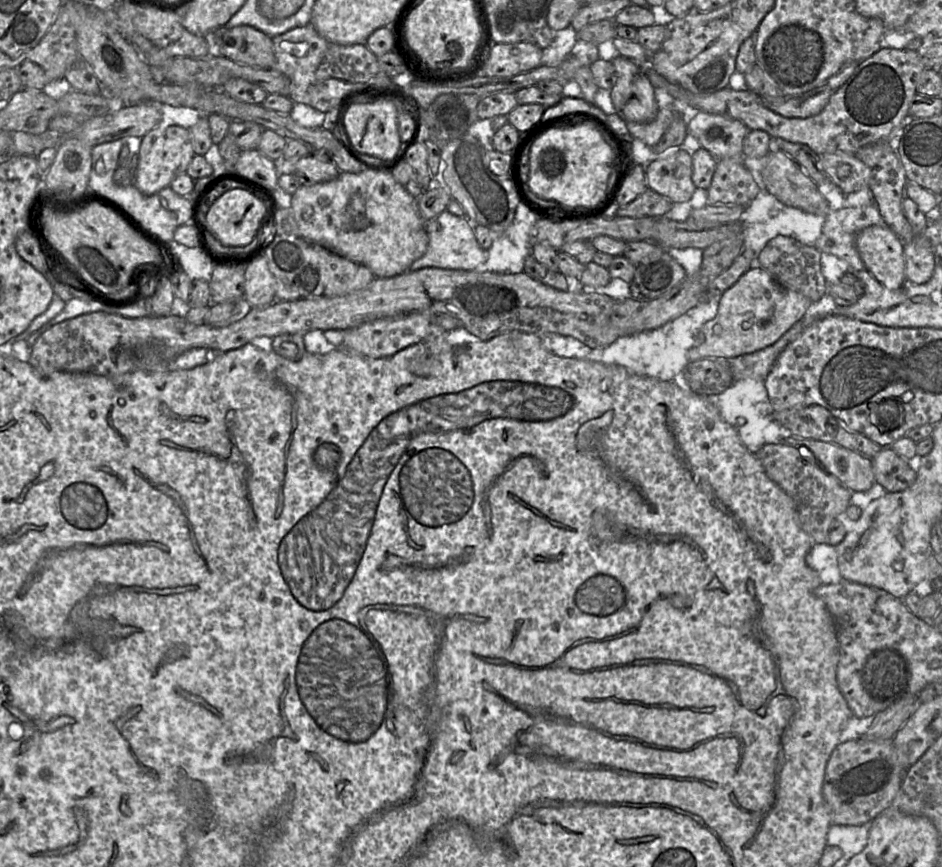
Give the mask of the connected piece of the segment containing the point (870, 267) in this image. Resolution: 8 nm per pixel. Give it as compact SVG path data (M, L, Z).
M873 225L861 230L855 239L865 268L889 290L907 284L904 243L887 225Z

